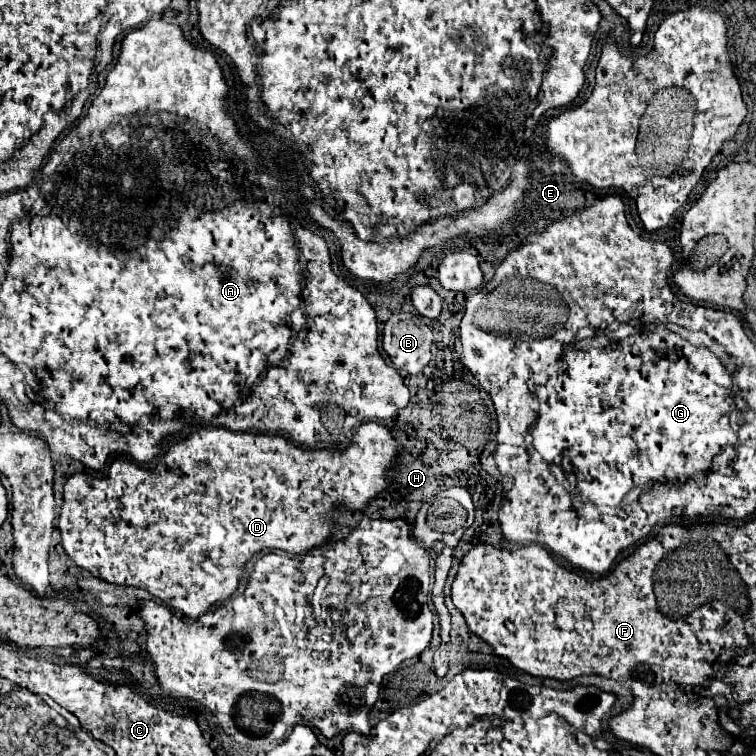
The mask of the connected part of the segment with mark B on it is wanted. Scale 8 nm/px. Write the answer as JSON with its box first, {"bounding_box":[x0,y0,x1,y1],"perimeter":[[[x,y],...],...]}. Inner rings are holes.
{"bounding_box":[382,313,432,373],"perimeter":[[[396,313],[388,319],[382,333],[382,347],[394,367],[408,373],[422,373],[430,363],[432,327],[416,313]]]}

